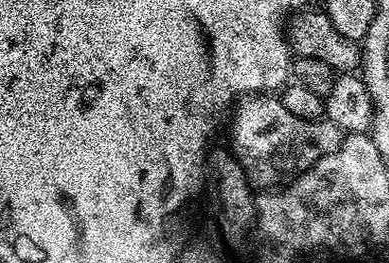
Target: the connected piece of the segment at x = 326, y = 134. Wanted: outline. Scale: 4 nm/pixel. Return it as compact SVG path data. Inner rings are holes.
M251 94L248 96L243 96L233 105L232 115L228 120L228 128L230 124L230 144L228 143L229 151L234 155L234 157L240 162L240 166L244 170L244 174L248 179L250 179L251 185L258 190L270 190L275 186L285 185L287 182L294 179L294 177L300 175L302 172L308 171L311 166L320 158L324 158L324 154L332 154L332 150L336 150L340 146L344 133L338 129L331 120L325 118L317 120L305 120L304 118L298 118L291 111L286 110L281 104L278 98L275 98L270 94Z

